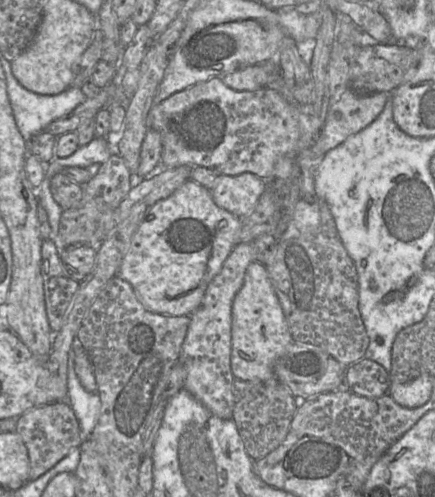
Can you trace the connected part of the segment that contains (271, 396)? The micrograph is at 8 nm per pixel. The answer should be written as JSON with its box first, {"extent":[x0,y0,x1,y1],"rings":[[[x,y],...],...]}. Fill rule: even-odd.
{"extent":[233,380,299,461],"rings":[[[279,380],[233,381],[234,420],[245,450],[253,461],[259,460],[276,449],[285,439],[293,417],[299,407],[296,398]]]}

